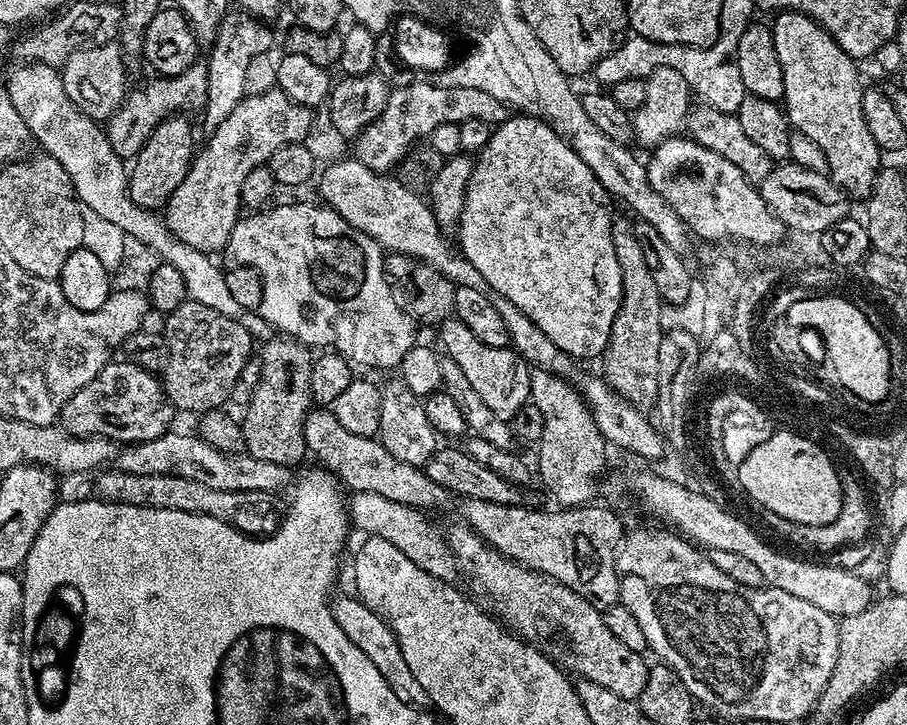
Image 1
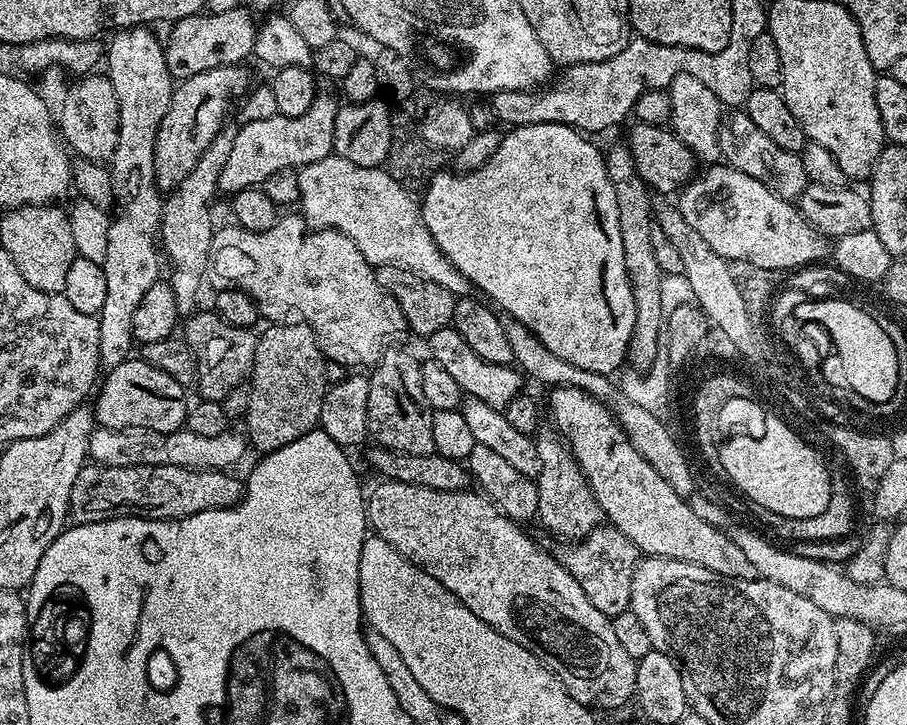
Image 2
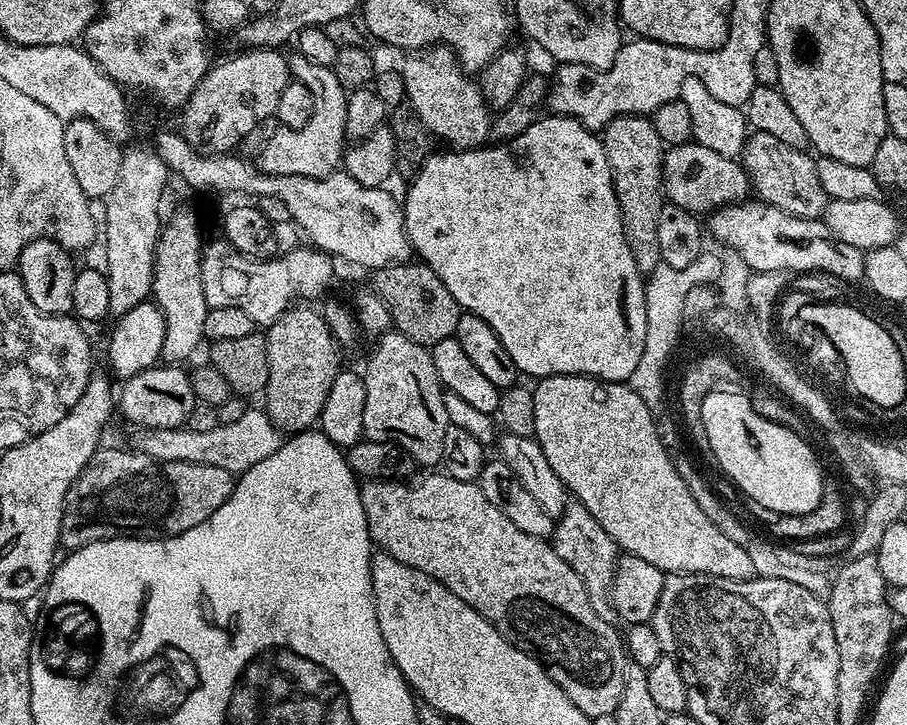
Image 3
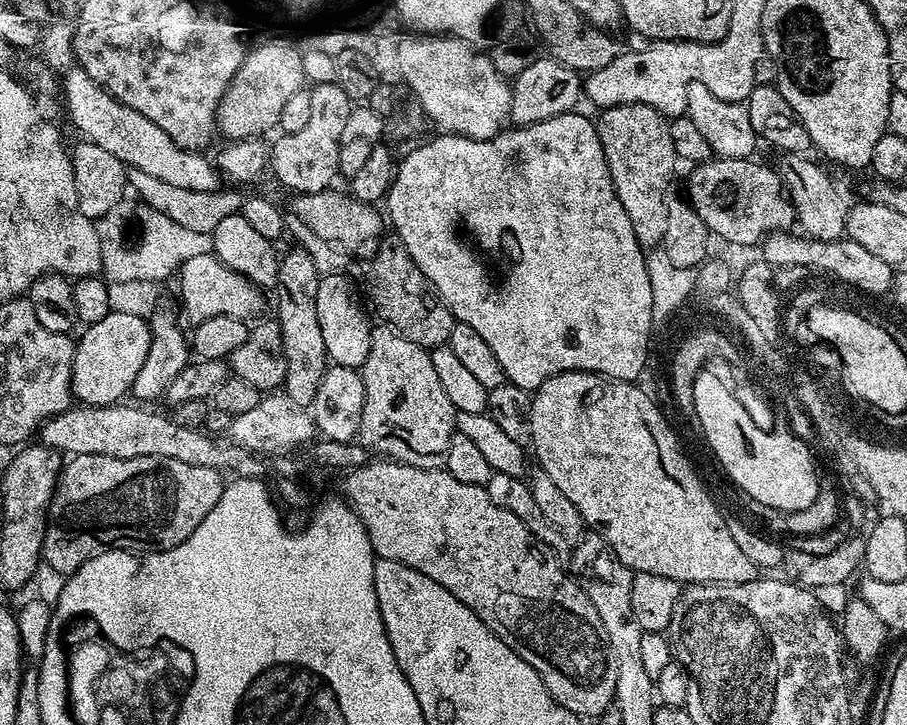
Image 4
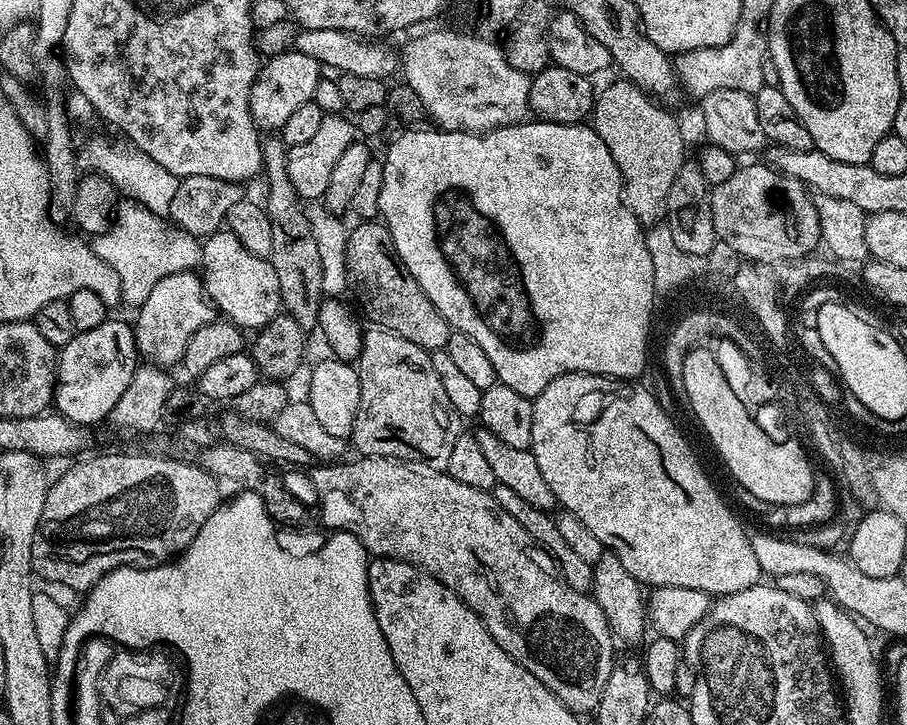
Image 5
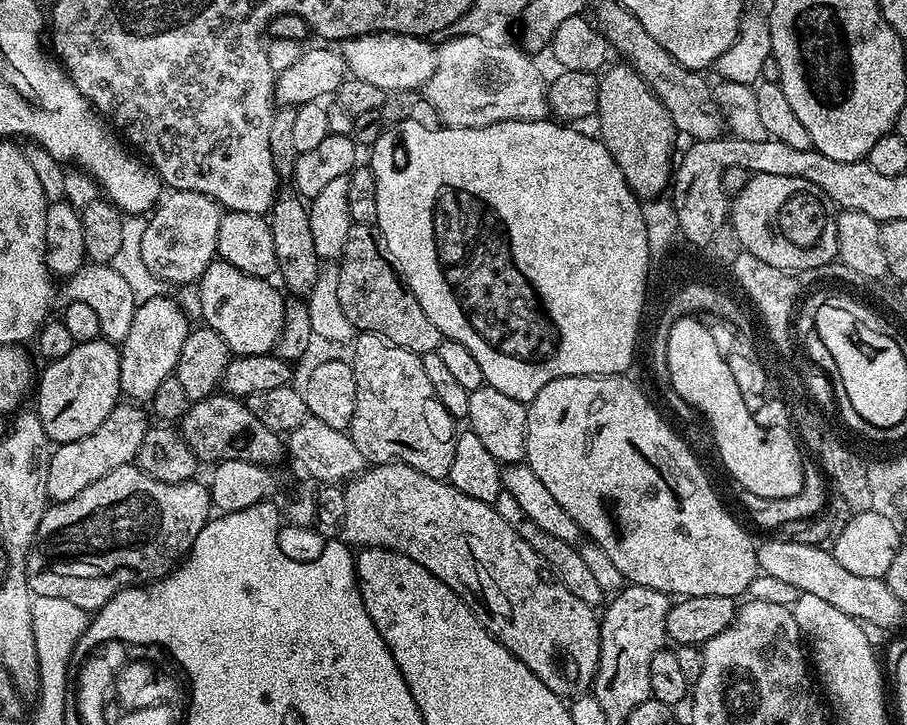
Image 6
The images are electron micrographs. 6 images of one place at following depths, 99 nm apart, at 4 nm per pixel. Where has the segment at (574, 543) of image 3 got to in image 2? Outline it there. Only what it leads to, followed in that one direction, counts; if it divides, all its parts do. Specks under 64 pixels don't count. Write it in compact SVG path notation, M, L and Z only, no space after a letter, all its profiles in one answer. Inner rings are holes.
M541 431L535 437L538 456L541 458L541 472L538 477L540 485L538 520L539 523L544 523L554 535L561 536L564 542L575 542L601 527L606 517L572 449L568 447L559 431L551 431Z

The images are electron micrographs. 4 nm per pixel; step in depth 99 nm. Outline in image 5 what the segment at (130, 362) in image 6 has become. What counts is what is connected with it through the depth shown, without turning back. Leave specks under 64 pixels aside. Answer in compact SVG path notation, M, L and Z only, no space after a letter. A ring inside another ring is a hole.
M172 270L161 275L153 289L145 292L144 302L139 305L137 312L140 312L137 314L136 320L134 319L137 353L145 361L159 366L179 365L184 358L186 342L190 342L190 338L197 330L202 330L202 326L206 326L214 318L214 309L204 294L203 279L192 270Z

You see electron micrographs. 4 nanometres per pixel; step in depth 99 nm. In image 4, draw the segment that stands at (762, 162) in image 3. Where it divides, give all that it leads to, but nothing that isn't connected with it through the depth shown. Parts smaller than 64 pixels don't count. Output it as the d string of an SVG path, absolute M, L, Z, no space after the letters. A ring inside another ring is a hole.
M784 154L779 157L778 171L784 182L788 199L796 208L799 231L814 240L839 240L845 235L846 218L850 214L854 197L834 180L820 165L804 154Z

